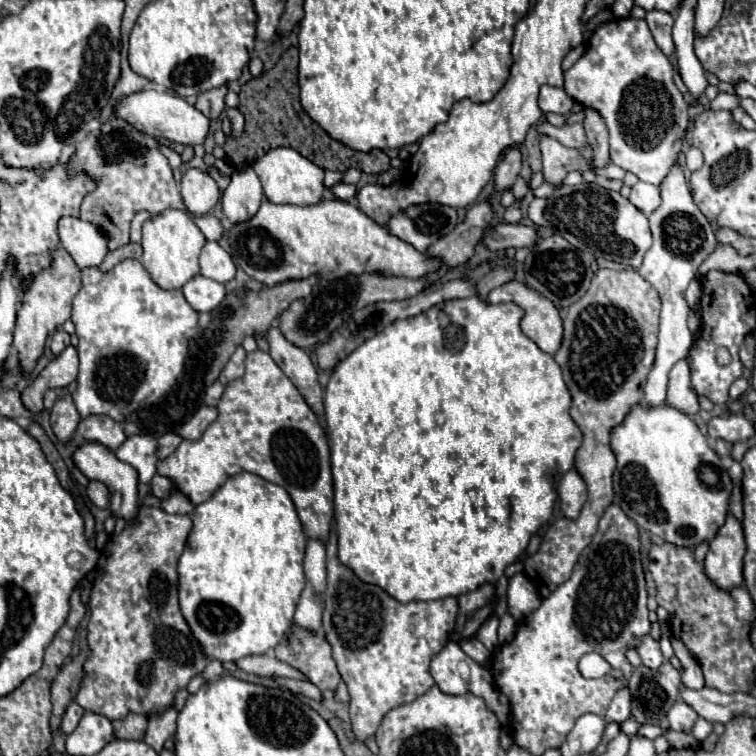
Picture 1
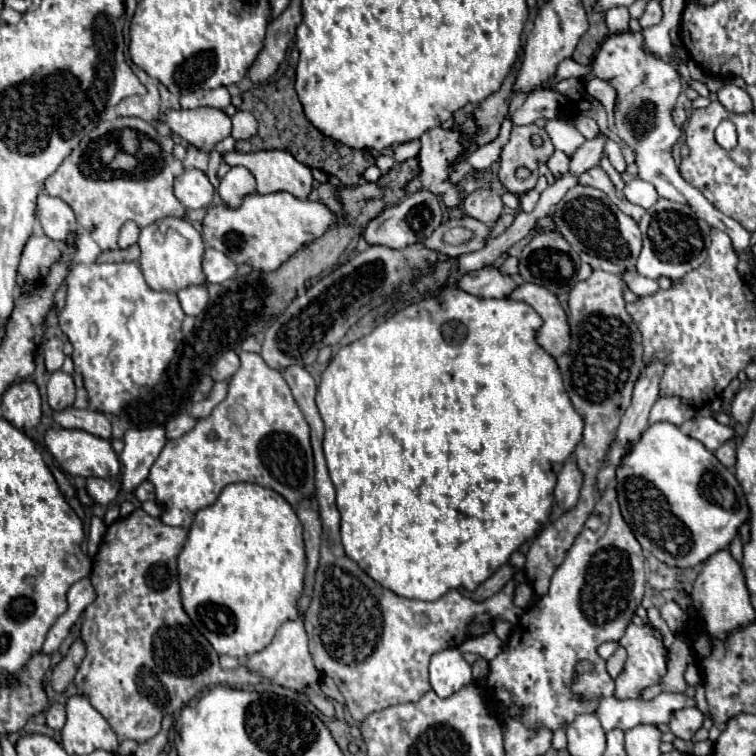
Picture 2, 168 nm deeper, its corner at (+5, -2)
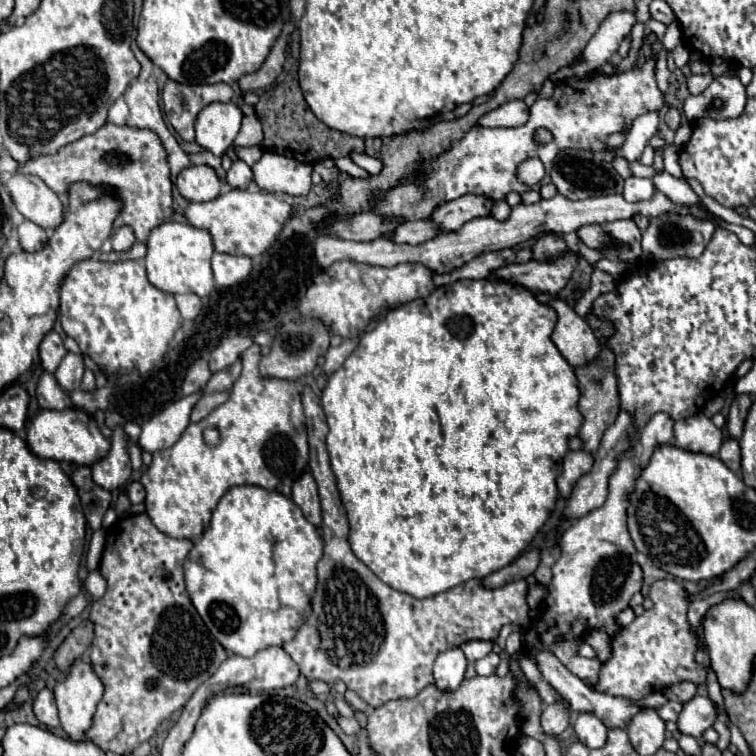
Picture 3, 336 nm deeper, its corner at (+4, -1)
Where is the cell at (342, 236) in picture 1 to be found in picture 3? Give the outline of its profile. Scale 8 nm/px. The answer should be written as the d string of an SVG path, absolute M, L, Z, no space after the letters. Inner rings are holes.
M231 190L223 196L217 196L215 200L189 204L185 216L191 226L207 230L211 234L217 252L255 258L275 244L275 240L283 230L283 224L287 224L293 216L293 206L283 198L279 198L277 194L269 194L263 190L257 192Z

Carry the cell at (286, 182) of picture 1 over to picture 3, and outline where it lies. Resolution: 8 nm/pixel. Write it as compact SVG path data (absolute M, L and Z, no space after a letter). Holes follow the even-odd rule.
M263 152L263 156L253 164L253 174L257 186L273 194L289 194L289 196L307 196L311 190L311 166L301 164L293 158Z

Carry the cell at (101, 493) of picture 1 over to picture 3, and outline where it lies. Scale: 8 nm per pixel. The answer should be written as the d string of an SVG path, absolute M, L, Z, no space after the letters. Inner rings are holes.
M115 428L111 438L111 452L91 468L93 482L109 492L117 490L131 478L131 462L125 448L125 438L127 436L123 428Z

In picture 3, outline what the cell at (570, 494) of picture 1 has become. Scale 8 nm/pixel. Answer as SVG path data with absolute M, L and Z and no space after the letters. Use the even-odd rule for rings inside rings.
M571 450L567 456L565 456L565 462L563 462L563 472L561 476L557 478L557 486L559 486L559 492L561 496L567 500L571 496L571 490L573 486L577 484L577 480L587 474L593 466L593 456L583 452L583 450Z

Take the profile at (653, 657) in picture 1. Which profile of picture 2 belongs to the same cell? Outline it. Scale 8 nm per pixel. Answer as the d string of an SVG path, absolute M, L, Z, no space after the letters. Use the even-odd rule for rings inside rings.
M634 623L628 625L624 637L618 641L626 653L628 653L628 659L626 659L626 665L622 669L622 673L616 677L616 691L614 691L614 697L618 699L634 699L638 697L646 687L658 683L664 675L666 675L666 663L668 663L668 653L666 653L666 647L662 643L660 637L654 635L654 629L652 625L644 623L642 627L636 627Z

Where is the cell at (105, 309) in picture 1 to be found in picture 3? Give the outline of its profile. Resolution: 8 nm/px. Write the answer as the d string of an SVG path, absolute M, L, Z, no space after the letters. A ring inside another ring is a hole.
M141 260L77 262L61 286L59 320L83 354L87 354L117 386L135 383L164 364L169 342L183 318L175 298L151 286Z

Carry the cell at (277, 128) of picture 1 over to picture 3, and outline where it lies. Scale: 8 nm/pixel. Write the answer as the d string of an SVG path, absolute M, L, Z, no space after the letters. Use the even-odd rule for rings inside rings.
M289 72L283 82L275 84L273 88L259 94L259 102L255 104L255 114L257 114L259 122L263 124L265 138L261 140L259 148L265 152L289 154L289 156L297 158L299 162L307 162L307 164L311 164L311 162L317 164L325 158L351 156L351 152L357 152L357 154L365 152L365 144L361 138L331 130L315 118L315 114L309 110L305 98L301 94L295 72Z

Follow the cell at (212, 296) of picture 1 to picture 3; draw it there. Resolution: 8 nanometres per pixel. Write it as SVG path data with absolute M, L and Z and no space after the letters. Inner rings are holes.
M177 294L175 296L177 300L177 306L179 306L179 312L185 320L195 320L199 310L203 308L201 304L201 298L197 294Z

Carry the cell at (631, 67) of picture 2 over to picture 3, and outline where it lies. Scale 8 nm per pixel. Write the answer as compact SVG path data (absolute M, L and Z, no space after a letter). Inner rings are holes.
M661 170L659 174L653 176L655 188L665 194L671 202L681 204L681 206L703 206L701 198L695 194L695 190L689 186L685 178L675 178L669 172Z

